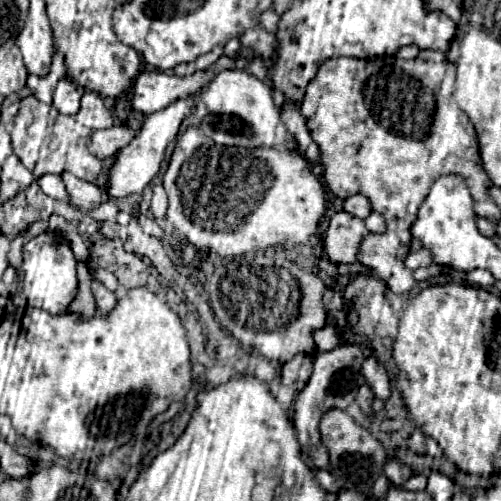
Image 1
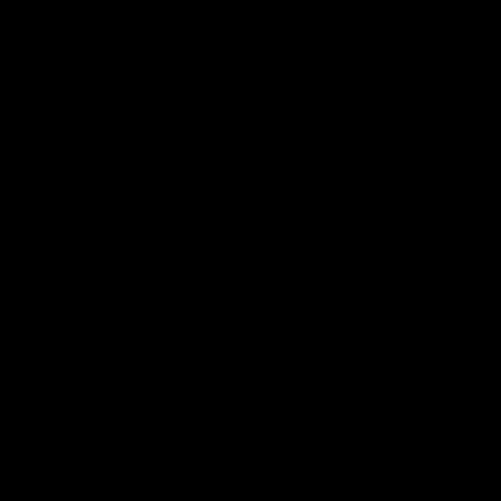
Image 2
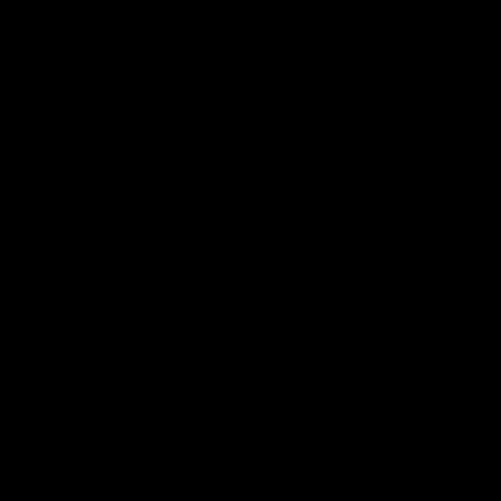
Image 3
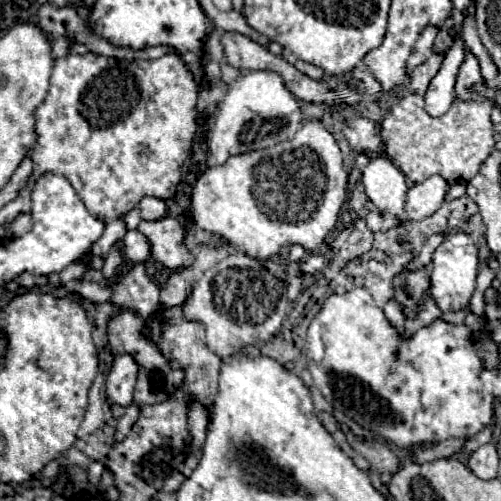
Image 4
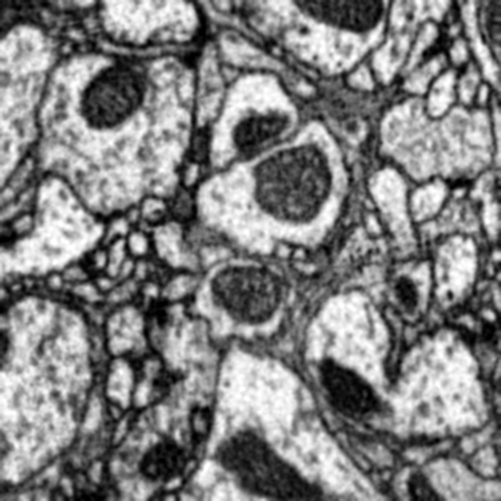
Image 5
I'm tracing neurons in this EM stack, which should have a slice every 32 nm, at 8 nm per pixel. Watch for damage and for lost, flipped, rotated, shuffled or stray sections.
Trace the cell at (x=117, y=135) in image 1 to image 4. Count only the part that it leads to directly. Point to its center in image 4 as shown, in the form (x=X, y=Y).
(x=363, y=136)

